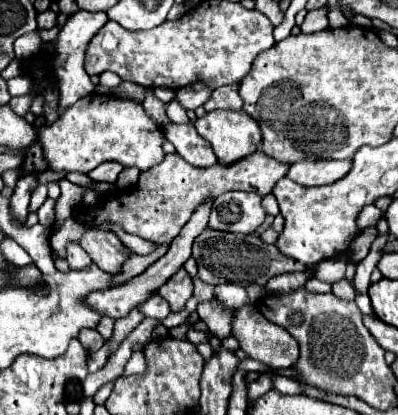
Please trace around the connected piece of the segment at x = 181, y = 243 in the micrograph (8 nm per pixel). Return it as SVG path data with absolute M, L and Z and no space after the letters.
M207 198L201 206L197 206L197 210L193 212L193 216L189 218L189 222L183 226L181 234L171 242L171 248L165 256L161 256L155 264L151 264L143 274L123 282L121 286L115 286L115 288L109 288L109 290L101 290L101 292L95 292L95 294L89 294L89 306L93 306L95 310L99 310L101 314L105 316L111 316L113 320L117 318L123 318L129 314L129 310L141 302L145 302L153 292L157 292L191 256L191 246L193 246L193 240L207 228L207 222L209 222L209 214L211 214L211 206L213 206L213 198Z

